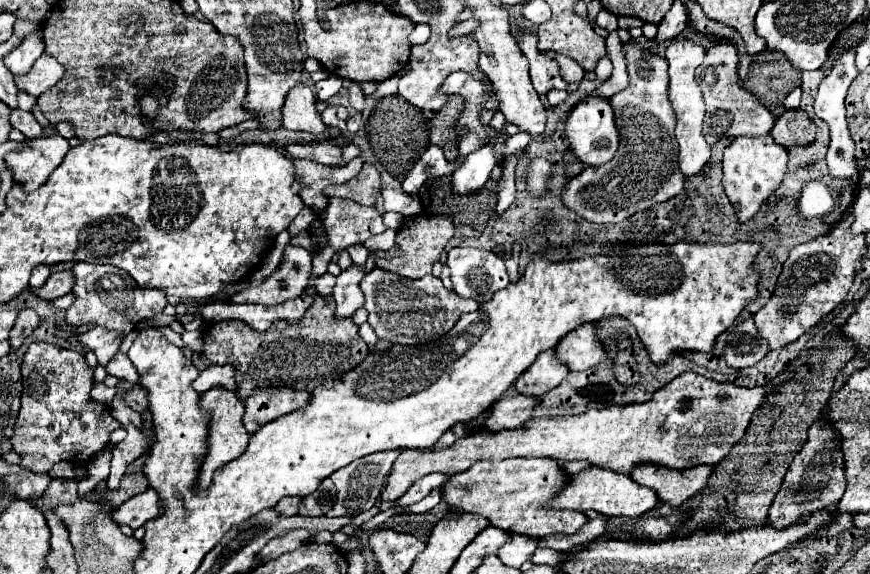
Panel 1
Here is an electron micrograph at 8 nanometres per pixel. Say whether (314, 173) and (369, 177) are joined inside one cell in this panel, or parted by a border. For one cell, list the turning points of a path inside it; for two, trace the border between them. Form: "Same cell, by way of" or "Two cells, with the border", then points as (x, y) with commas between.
Two cells, with the border (335, 186), (346, 184), (351, 178), (355, 178), (361, 171), (364, 163)

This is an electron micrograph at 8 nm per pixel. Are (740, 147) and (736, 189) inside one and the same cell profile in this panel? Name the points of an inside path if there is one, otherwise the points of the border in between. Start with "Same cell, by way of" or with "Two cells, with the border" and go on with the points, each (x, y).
Same cell, by way of (741, 188)

